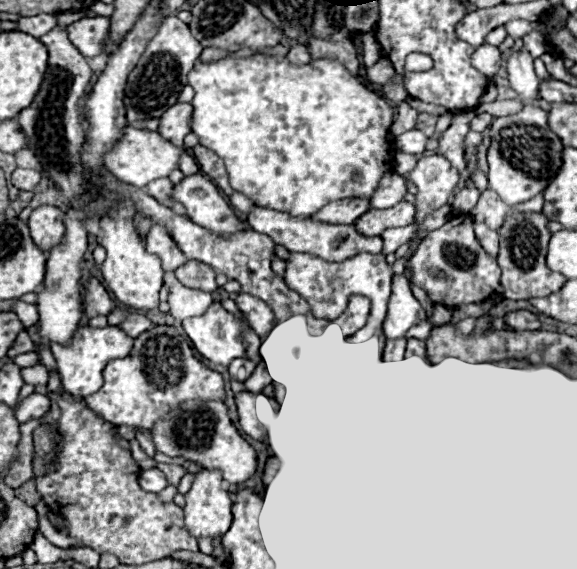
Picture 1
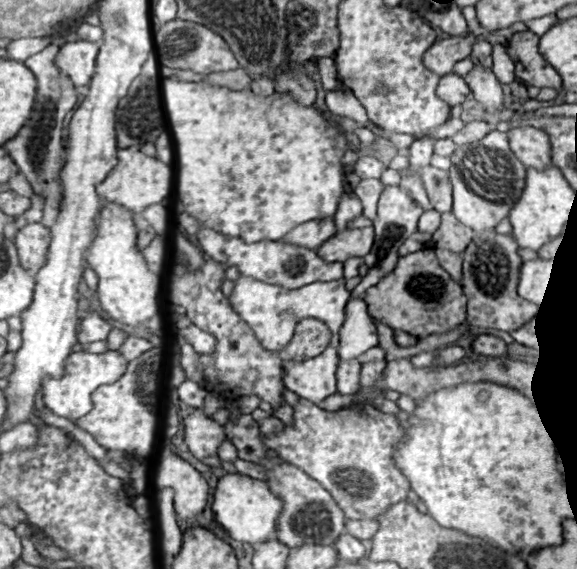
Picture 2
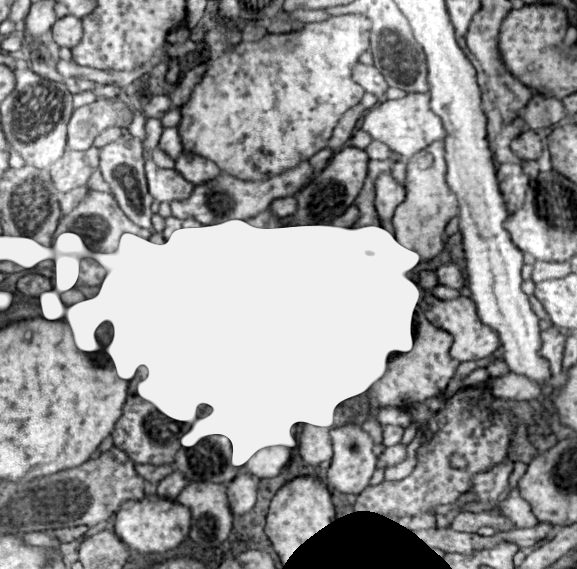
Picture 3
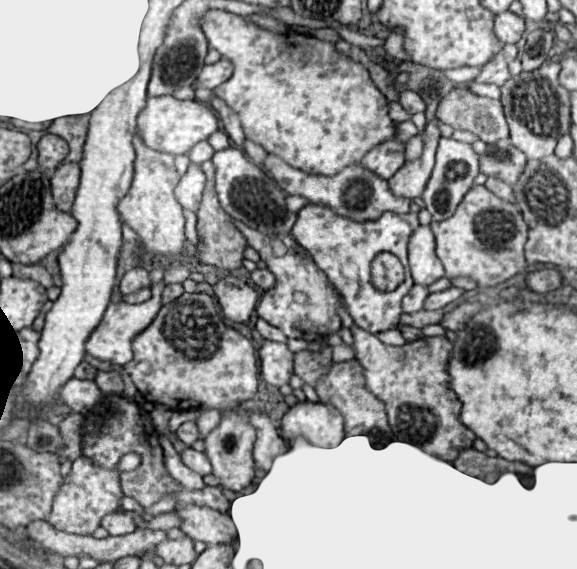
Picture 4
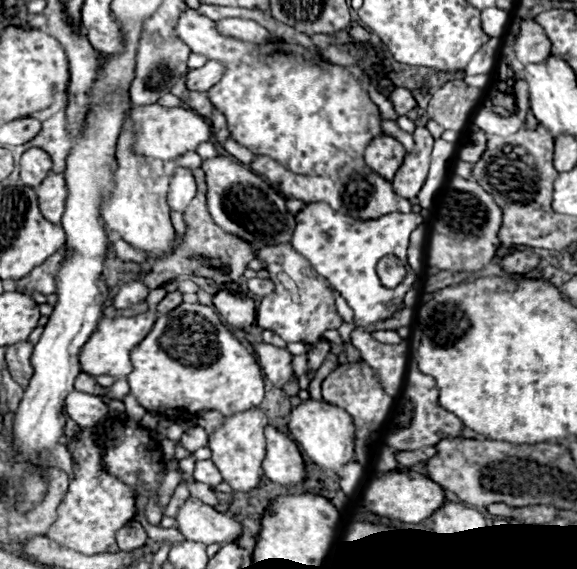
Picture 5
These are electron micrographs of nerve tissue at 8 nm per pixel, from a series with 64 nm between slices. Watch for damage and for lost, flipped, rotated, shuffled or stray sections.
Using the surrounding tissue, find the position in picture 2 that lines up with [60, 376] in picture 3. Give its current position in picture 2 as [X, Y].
[460, 434]

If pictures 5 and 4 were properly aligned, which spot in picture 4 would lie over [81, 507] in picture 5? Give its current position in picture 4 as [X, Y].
[73, 492]

